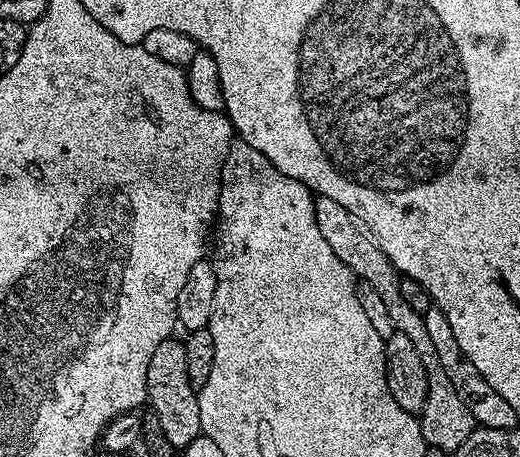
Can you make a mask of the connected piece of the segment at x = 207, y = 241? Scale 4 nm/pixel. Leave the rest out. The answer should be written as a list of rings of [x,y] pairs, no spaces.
[[[198,49],[188,61],[168,61],[168,58],[160,57],[160,54],[151,54],[148,52],[147,57],[152,57],[152,61],[159,61],[164,65],[168,65],[168,69],[176,69],[176,73],[180,73],[180,81],[184,81],[184,93],[188,97],[188,101],[192,101],[192,109],[200,109],[200,113],[212,113],[212,117],[220,117],[220,121],[224,121],[224,125],[228,125],[228,146],[224,148],[224,157],[220,157],[220,170],[216,172],[216,193],[212,193],[212,213],[208,213],[208,217],[204,217],[204,233],[200,233],[200,257],[192,260],[192,265],[188,265],[188,273],[184,273],[184,281],[180,281],[180,289],[176,289],[176,297],[173,298],[173,308],[175,311],[180,307],[180,295],[184,293],[185,286],[188,285],[189,277],[192,277],[192,270],[196,269],[198,265],[208,265],[208,269],[212,272],[212,290],[211,302],[212,304],[218,300],[218,290],[220,289],[220,250],[222,242],[220,241],[220,228],[222,227],[222,191],[224,190],[225,170],[229,158],[231,158],[234,149],[237,146],[247,146],[247,149],[252,149],[253,152],[259,153],[260,158],[272,166],[274,173],[279,174],[279,177],[288,178],[288,181],[293,181],[292,173],[284,173],[284,169],[280,169],[280,165],[276,165],[276,161],[272,161],[272,157],[268,157],[268,153],[264,153],[264,149],[260,149],[260,145],[256,145],[256,141],[252,141],[252,137],[244,137],[244,133],[240,133],[240,125],[236,125],[236,121],[232,121],[232,109],[228,109],[225,103],[218,107],[206,107],[200,104],[198,97],[194,95],[192,89],[192,69],[194,69],[194,61],[200,57],[200,49]]]

